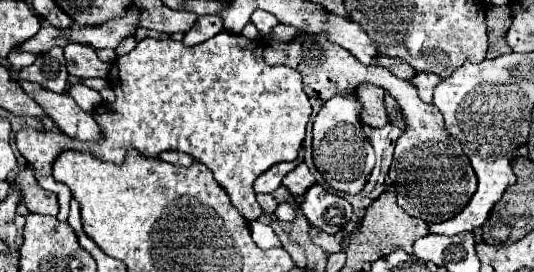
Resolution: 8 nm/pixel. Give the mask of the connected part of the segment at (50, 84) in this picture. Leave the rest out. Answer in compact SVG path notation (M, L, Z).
M56 46L48 50L48 54L40 54L32 66L20 70L20 78L38 82L40 86L52 92L66 92L68 72L66 72L66 60L62 48Z

